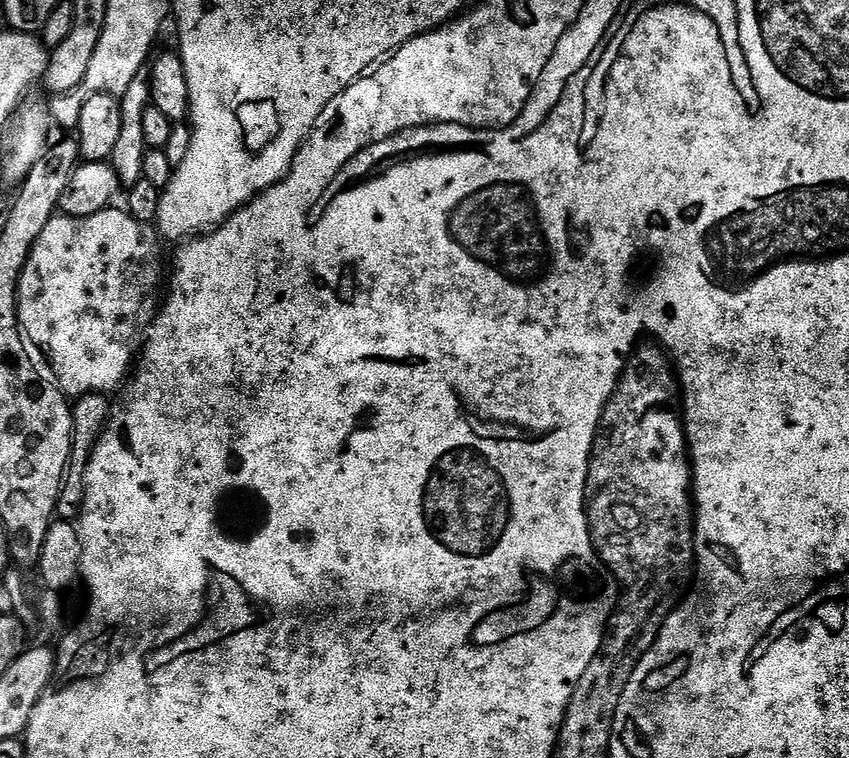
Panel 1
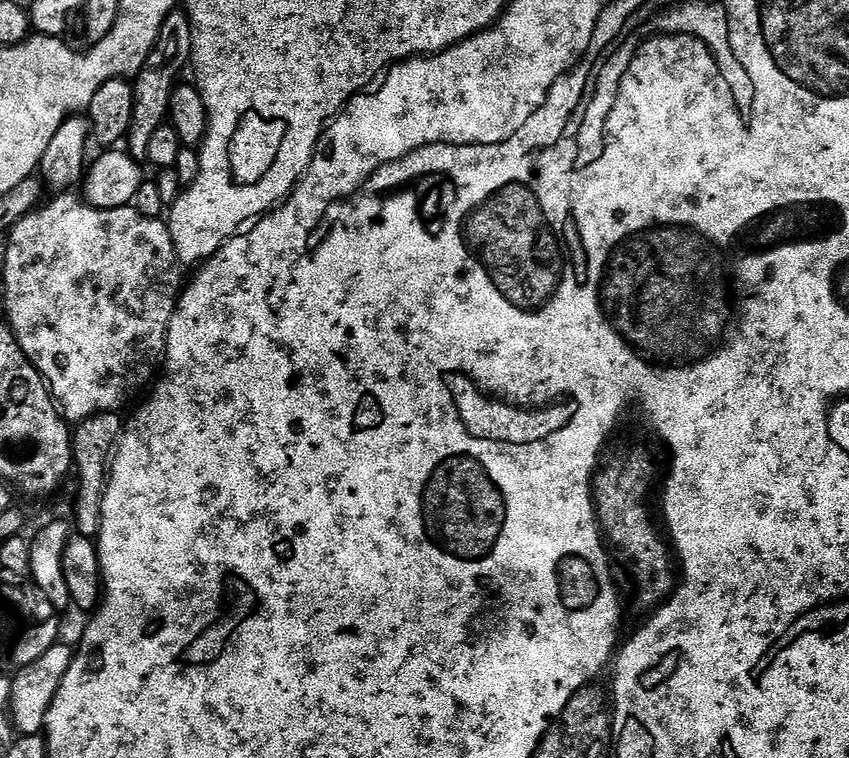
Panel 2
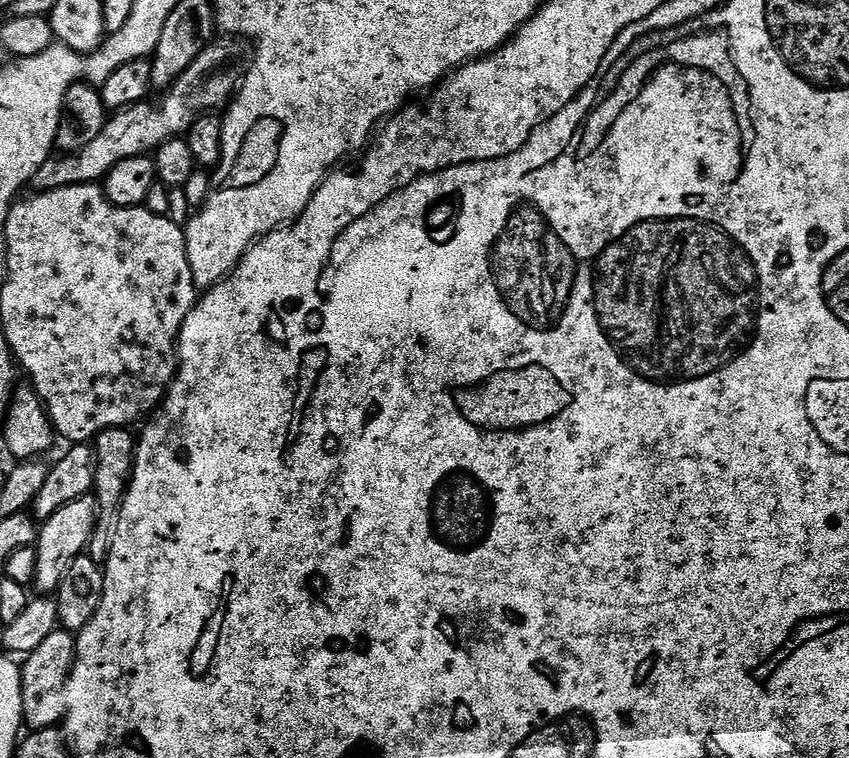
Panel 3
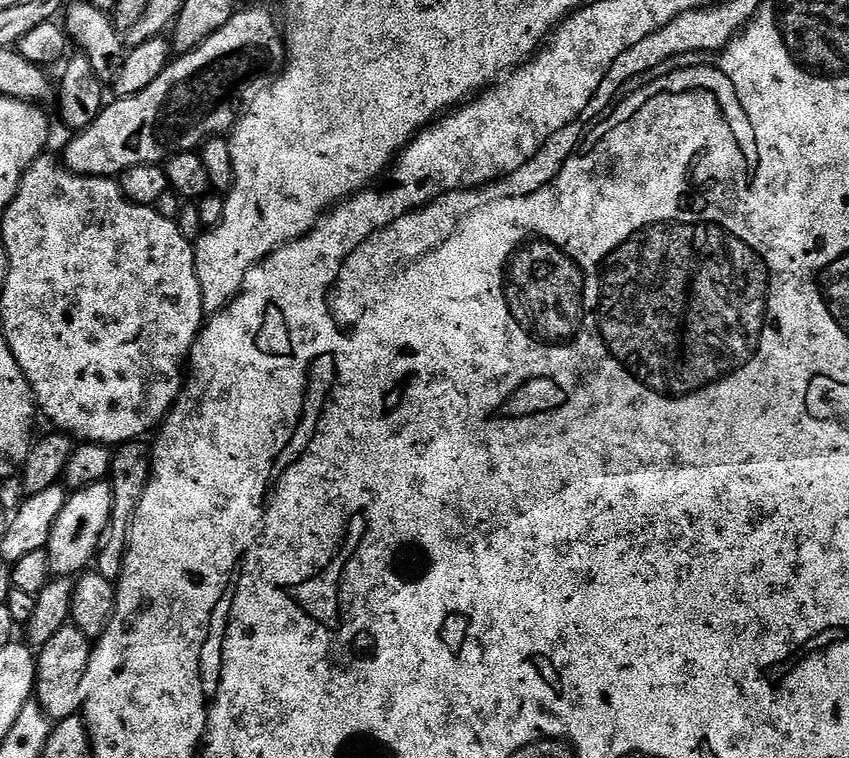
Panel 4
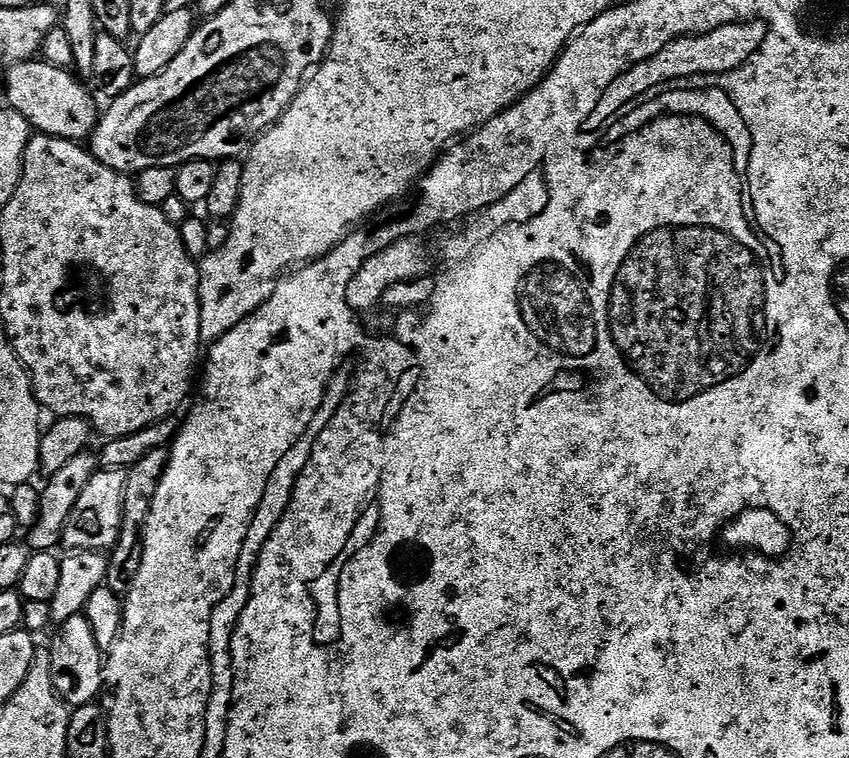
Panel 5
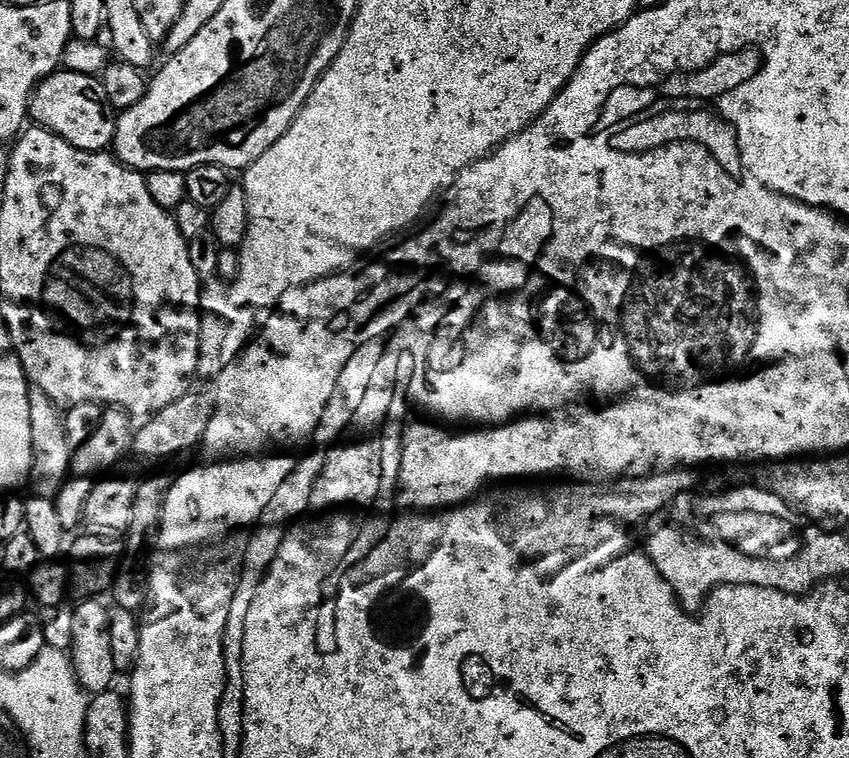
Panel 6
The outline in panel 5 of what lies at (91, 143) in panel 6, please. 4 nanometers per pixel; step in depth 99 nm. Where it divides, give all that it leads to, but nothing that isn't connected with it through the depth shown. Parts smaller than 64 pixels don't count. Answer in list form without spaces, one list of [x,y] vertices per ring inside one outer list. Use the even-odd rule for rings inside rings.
[[[33,58],[11,65],[7,71],[4,76],[7,107],[22,114],[22,118],[26,118],[37,133],[77,142],[87,141],[91,137],[102,112],[99,107],[96,109],[97,97],[93,89],[89,85],[88,89],[86,85],[79,84],[69,69],[48,64],[43,58]]]

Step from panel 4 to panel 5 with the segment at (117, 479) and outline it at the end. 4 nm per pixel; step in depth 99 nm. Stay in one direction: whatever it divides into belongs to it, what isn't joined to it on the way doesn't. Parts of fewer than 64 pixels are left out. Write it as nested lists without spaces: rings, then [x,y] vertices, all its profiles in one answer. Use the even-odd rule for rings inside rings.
[[[167,447],[150,450],[144,458],[127,469],[126,494],[122,506],[122,526],[118,534],[118,542],[107,553],[108,578],[106,586],[110,590],[126,594],[130,586],[134,586],[134,578],[138,578],[138,566],[142,566],[142,554],[144,553],[144,524],[154,502],[154,494],[158,494],[158,482],[162,482],[162,474],[166,474],[168,457]]]

